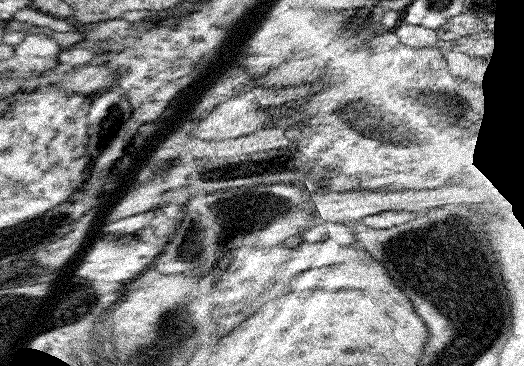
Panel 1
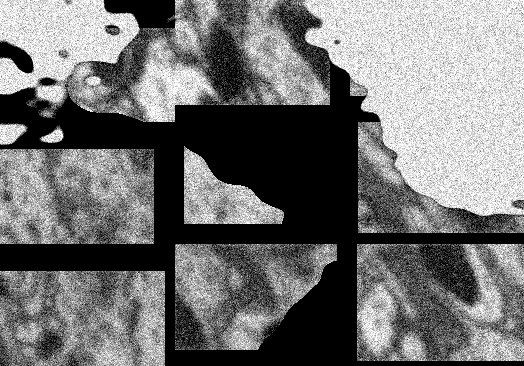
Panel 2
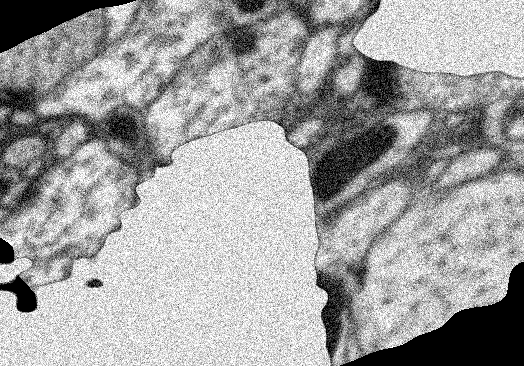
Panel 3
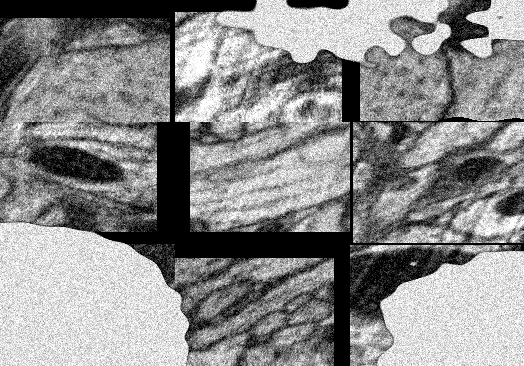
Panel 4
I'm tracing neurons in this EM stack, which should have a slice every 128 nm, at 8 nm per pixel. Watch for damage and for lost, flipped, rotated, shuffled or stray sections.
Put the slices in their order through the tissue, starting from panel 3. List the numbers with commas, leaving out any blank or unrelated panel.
3, 2, 1, 4

